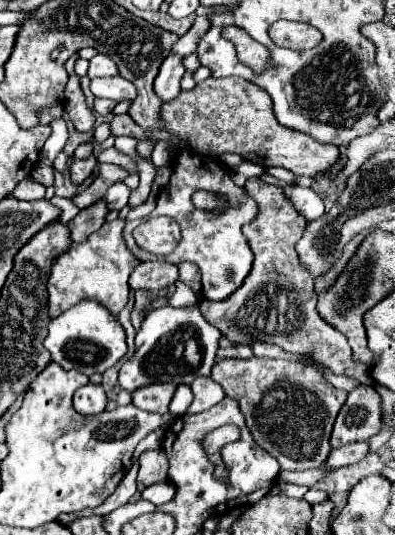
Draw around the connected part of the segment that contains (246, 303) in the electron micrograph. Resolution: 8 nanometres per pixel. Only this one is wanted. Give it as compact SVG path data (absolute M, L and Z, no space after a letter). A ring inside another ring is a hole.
M249 178L245 184L245 190L257 200L259 204L259 216L251 222L243 226L243 234L249 240L249 246L255 254L255 262L253 262L253 270L247 276L247 280L243 282L243 286L233 292L233 296L229 296L227 300L221 302L221 324L213 324L223 336L227 336L233 344L249 344L251 340L261 340L261 342L271 342L281 346L285 352L291 354L311 354L319 364L325 364L331 372L335 374L347 374L353 376L361 382L369 382L371 378L367 378L369 368L365 364L359 364L353 360L351 356L351 346L347 344L347 338L343 334L339 334L335 328L331 328L317 312L317 296L313 292L313 278L311 274L301 266L295 244L297 240L303 236L303 230L307 226L307 220L293 208L291 200L283 194L281 188L265 184L261 178Z

